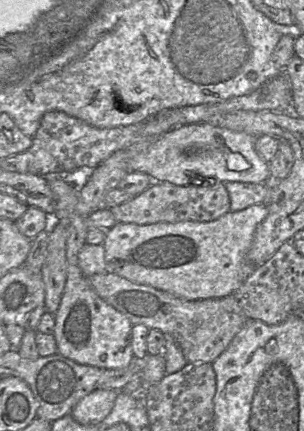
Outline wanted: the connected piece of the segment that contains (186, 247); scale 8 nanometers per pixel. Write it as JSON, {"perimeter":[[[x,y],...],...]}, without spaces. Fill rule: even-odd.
{"perimeter":[[[256,204],[241,211],[228,212],[210,222],[159,222],[149,225],[117,223],[109,230],[105,230],[103,246],[107,272],[185,300],[227,297],[234,294],[256,268],[248,262],[247,253],[257,227],[267,214],[265,204]]]}

